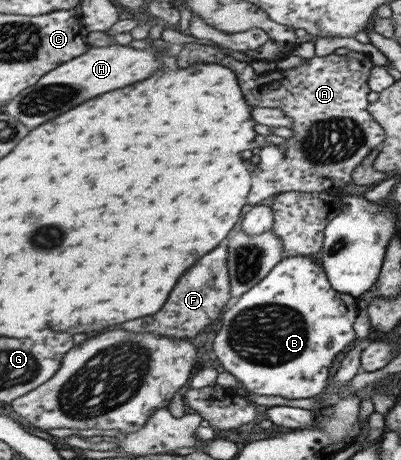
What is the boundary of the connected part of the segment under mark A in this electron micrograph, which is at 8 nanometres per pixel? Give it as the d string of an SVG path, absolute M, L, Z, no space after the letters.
M189 41L185 44L177 55L179 67L187 67L193 63L218 63L231 69L237 81L239 88L243 93L245 102L252 108L277 108L284 111L293 119L292 127L295 132L293 138L289 138L281 147L285 152L285 158L281 164L271 170L261 170L254 168L252 170L251 191L248 193L247 208L269 203L278 193L285 192L325 192L332 191L339 193L349 183L352 183L352 171L362 163L365 156L368 156L375 148L378 148L385 139L383 128L375 121L375 118L369 113L369 100L367 96L370 92L368 79L374 66L371 58L362 52L350 51L345 55L329 54L323 57L313 56L305 64L289 70L279 70L257 74L251 64L245 61L237 60L237 57L229 56L229 53L221 52L217 46L197 44L197 41Z

